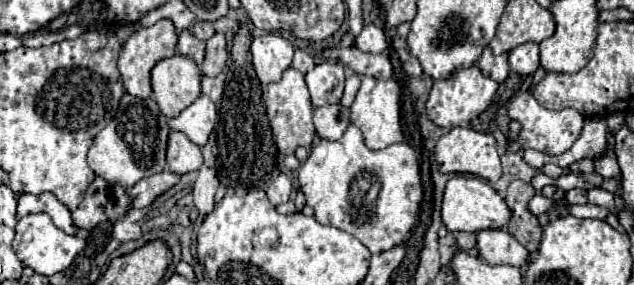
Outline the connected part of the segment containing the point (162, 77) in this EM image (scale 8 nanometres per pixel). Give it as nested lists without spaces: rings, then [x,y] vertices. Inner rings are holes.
[[[180,54],[158,62],[152,70],[152,90],[160,112],[176,118],[200,96],[200,70]]]

